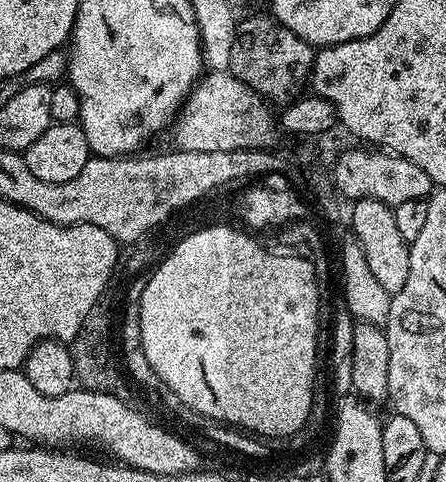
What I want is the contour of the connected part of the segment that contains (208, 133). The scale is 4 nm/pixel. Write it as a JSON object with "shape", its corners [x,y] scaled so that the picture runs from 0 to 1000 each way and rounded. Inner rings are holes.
{"shape":[[[471,145],[453,154],[451,162],[433,174],[410,228],[395,241],[388,272],[386,303],[401,313],[453,313],[482,317],[484,313],[574,313],[601,307],[626,282],[626,255],[603,232],[605,216],[572,185],[545,176],[545,168],[516,156],[511,145]]]}

